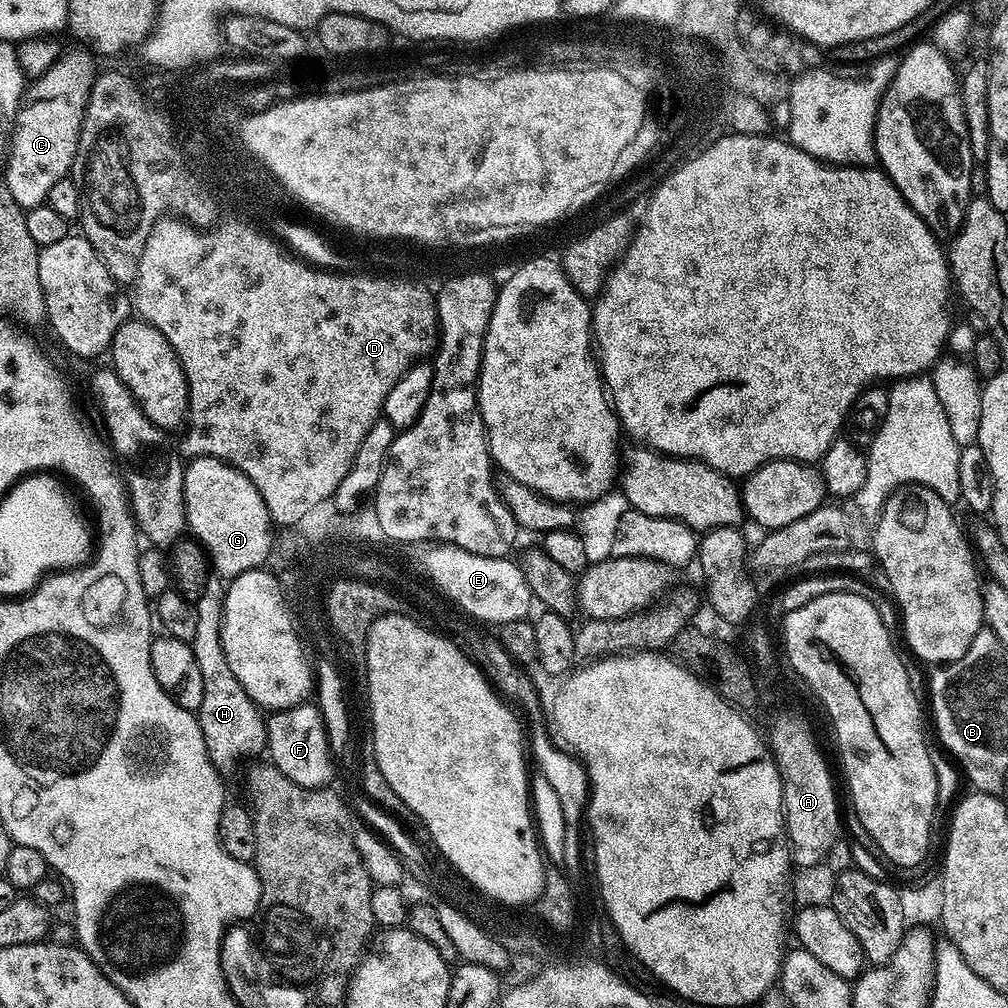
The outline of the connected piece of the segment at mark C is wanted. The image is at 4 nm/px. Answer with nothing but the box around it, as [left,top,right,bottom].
[3,51,98,210]

